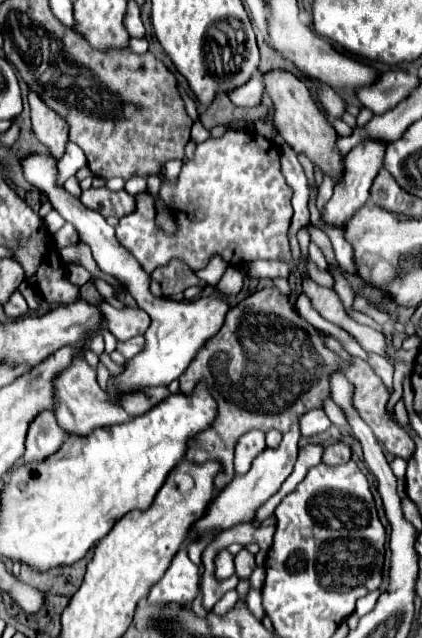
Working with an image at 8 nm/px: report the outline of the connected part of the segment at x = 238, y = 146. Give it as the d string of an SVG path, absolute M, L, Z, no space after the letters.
M229 130L221 138L209 138L197 144L195 156L183 164L177 184L161 184L161 198L169 204L177 220L177 232L173 236L165 234L155 224L155 204L149 192L137 196L137 210L119 220L115 234L121 246L125 246L137 258L145 272L153 272L153 268L163 266L173 258L183 260L189 268L201 270L207 266L209 258L217 254L231 266L245 266L253 260L291 262L291 248L287 238L287 230L293 218L291 196L293 190L287 186L281 174L279 148L257 132Z

